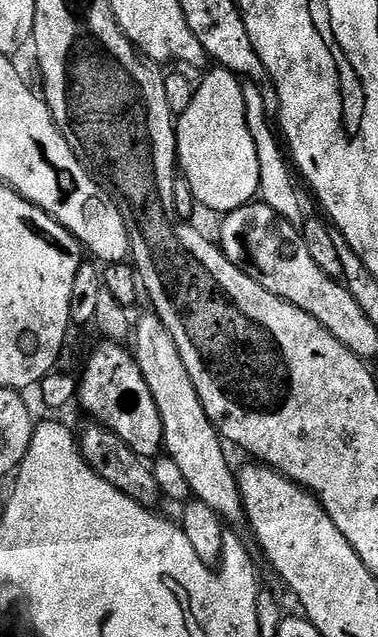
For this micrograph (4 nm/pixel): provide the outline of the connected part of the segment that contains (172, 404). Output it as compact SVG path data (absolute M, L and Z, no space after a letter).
M146 311L141 318L136 318L132 326L131 352L159 409L163 427L164 452L171 459L175 459L175 464L183 471L189 484L190 494L196 500L207 503L207 507L211 507L211 511L215 511L226 522L244 522L245 508L241 502L241 488L237 485L238 474L229 466L229 457L225 454L226 446L223 444L223 438L209 421L207 411L199 399L199 391L195 391L195 383L191 383L191 375L187 375L187 366L184 365L183 358L179 356L179 347L175 347L175 339L171 339L171 331L163 327L157 313Z

